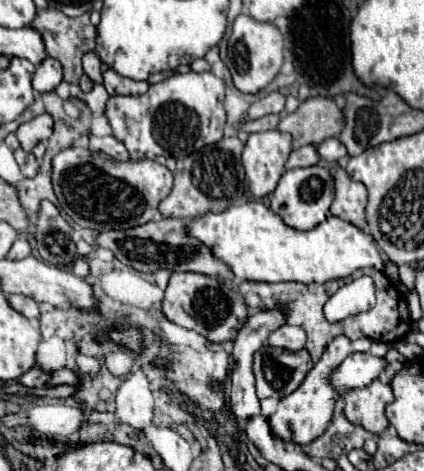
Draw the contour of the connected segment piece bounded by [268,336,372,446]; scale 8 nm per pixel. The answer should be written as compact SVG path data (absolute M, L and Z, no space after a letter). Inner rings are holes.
M336 336L332 340L332 344L326 348L326 352L322 354L322 358L314 364L314 368L306 374L304 382L286 398L280 400L278 410L268 418L272 434L282 440L282 442L296 442L296 444L312 444L318 436L322 436L322 432L328 428L330 424L330 416L334 410L334 388L330 388L328 384L328 374L348 356L354 352L368 352L370 350L372 340L370 338L358 338L358 340L350 340L346 336Z

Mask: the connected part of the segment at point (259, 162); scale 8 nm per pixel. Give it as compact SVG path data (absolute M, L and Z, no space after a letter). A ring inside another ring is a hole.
M268 130L250 134L244 144L242 164L246 170L248 188L254 198L272 194L284 172L284 162L292 150L290 134L280 130Z

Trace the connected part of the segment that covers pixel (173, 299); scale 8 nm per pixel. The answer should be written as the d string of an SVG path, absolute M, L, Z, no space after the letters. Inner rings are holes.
M174 272L166 296L162 302L164 316L172 320L174 324L194 330L208 338L210 342L226 342L234 340L248 320L248 306L244 304L238 284L232 280L224 280L222 276L206 276L206 274L196 274L196 272Z

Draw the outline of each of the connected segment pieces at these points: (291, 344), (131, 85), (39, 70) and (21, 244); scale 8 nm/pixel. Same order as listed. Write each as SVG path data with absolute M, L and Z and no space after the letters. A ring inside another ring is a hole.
M284 324L282 328L278 328L270 334L268 344L278 346L278 348L286 348L286 350L302 350L306 346L306 332L298 326Z
M108 68L104 74L104 88L108 90L110 96L114 94L128 94L128 96L138 96L148 90L148 82L136 82L124 76L118 76L112 68Z
M46 58L36 66L32 86L36 92L52 92L62 82L62 66L54 58Z
M18 238L18 240L14 242L14 246L10 248L8 258L12 258L12 260L22 260L22 258L26 258L26 256L30 256L30 244L28 244L26 238Z

